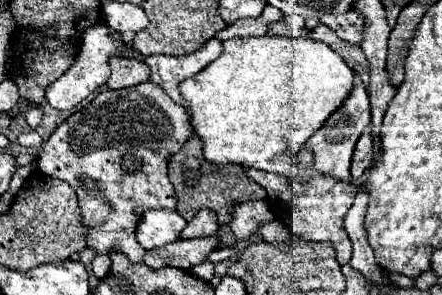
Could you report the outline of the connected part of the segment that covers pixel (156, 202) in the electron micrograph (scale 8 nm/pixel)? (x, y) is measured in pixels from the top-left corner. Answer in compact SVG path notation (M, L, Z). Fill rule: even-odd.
M152 81L128 89L104 89L84 109L72 113L44 143L38 157L38 169L54 179L70 183L78 193L82 211L82 225L86 227L86 245L98 255L120 251L130 263L142 263L146 249L136 239L136 227L142 215L150 209L176 209L176 193L168 179L168 159L180 151L184 141L192 135L188 127L188 113L182 105L174 103Z

